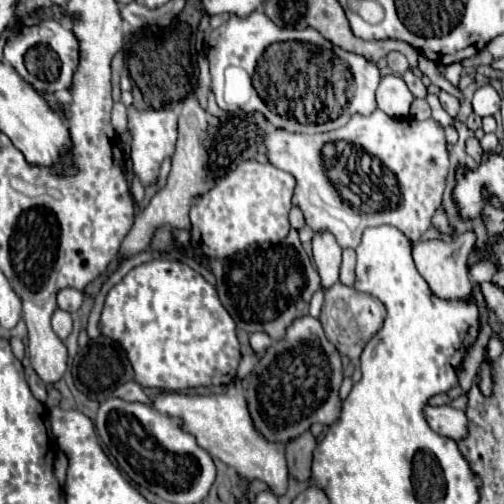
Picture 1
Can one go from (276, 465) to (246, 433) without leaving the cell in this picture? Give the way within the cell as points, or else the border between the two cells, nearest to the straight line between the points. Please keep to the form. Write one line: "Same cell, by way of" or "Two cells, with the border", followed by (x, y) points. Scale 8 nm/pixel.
Same cell, by way of (266, 449)

